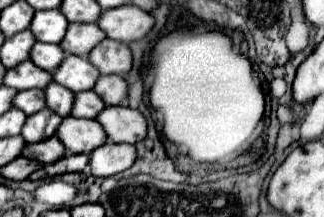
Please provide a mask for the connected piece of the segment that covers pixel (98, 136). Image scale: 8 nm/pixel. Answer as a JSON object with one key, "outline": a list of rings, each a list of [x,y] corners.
{"outline":[[[65,117],[61,121],[61,125],[57,129],[57,137],[67,147],[67,153],[89,153],[107,141],[103,127],[95,119],[75,119],[75,117]]]}

